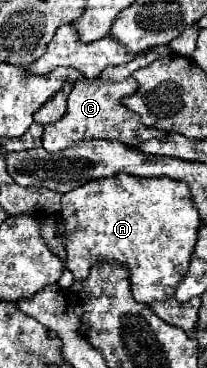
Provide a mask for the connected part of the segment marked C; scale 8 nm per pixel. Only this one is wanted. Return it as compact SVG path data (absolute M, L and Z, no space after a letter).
M128 77L120 83L76 83L70 97L68 97L68 109L66 109L66 115L54 123L54 125L48 125L44 129L44 135L42 135L42 147L48 151L48 153L60 153L64 151L66 147L72 147L76 143L82 143L82 141L96 141L96 139L106 139L106 141L120 141L124 145L136 145L140 141L144 141L150 138L164 139L164 131L159 131L146 127L140 121L140 117L130 111L128 107L124 107L122 99L124 97L130 97L134 95L134 91L138 91L138 83L134 77Z

